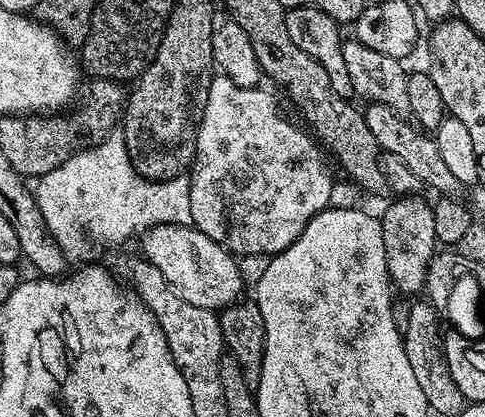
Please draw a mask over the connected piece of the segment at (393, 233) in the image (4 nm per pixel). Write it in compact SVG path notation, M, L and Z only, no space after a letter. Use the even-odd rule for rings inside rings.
M408 194L396 198L396 203L387 207L381 216L385 257L391 278L391 286L403 295L420 294L426 285L426 273L430 261L437 254L437 240L433 229L433 206L418 194Z

